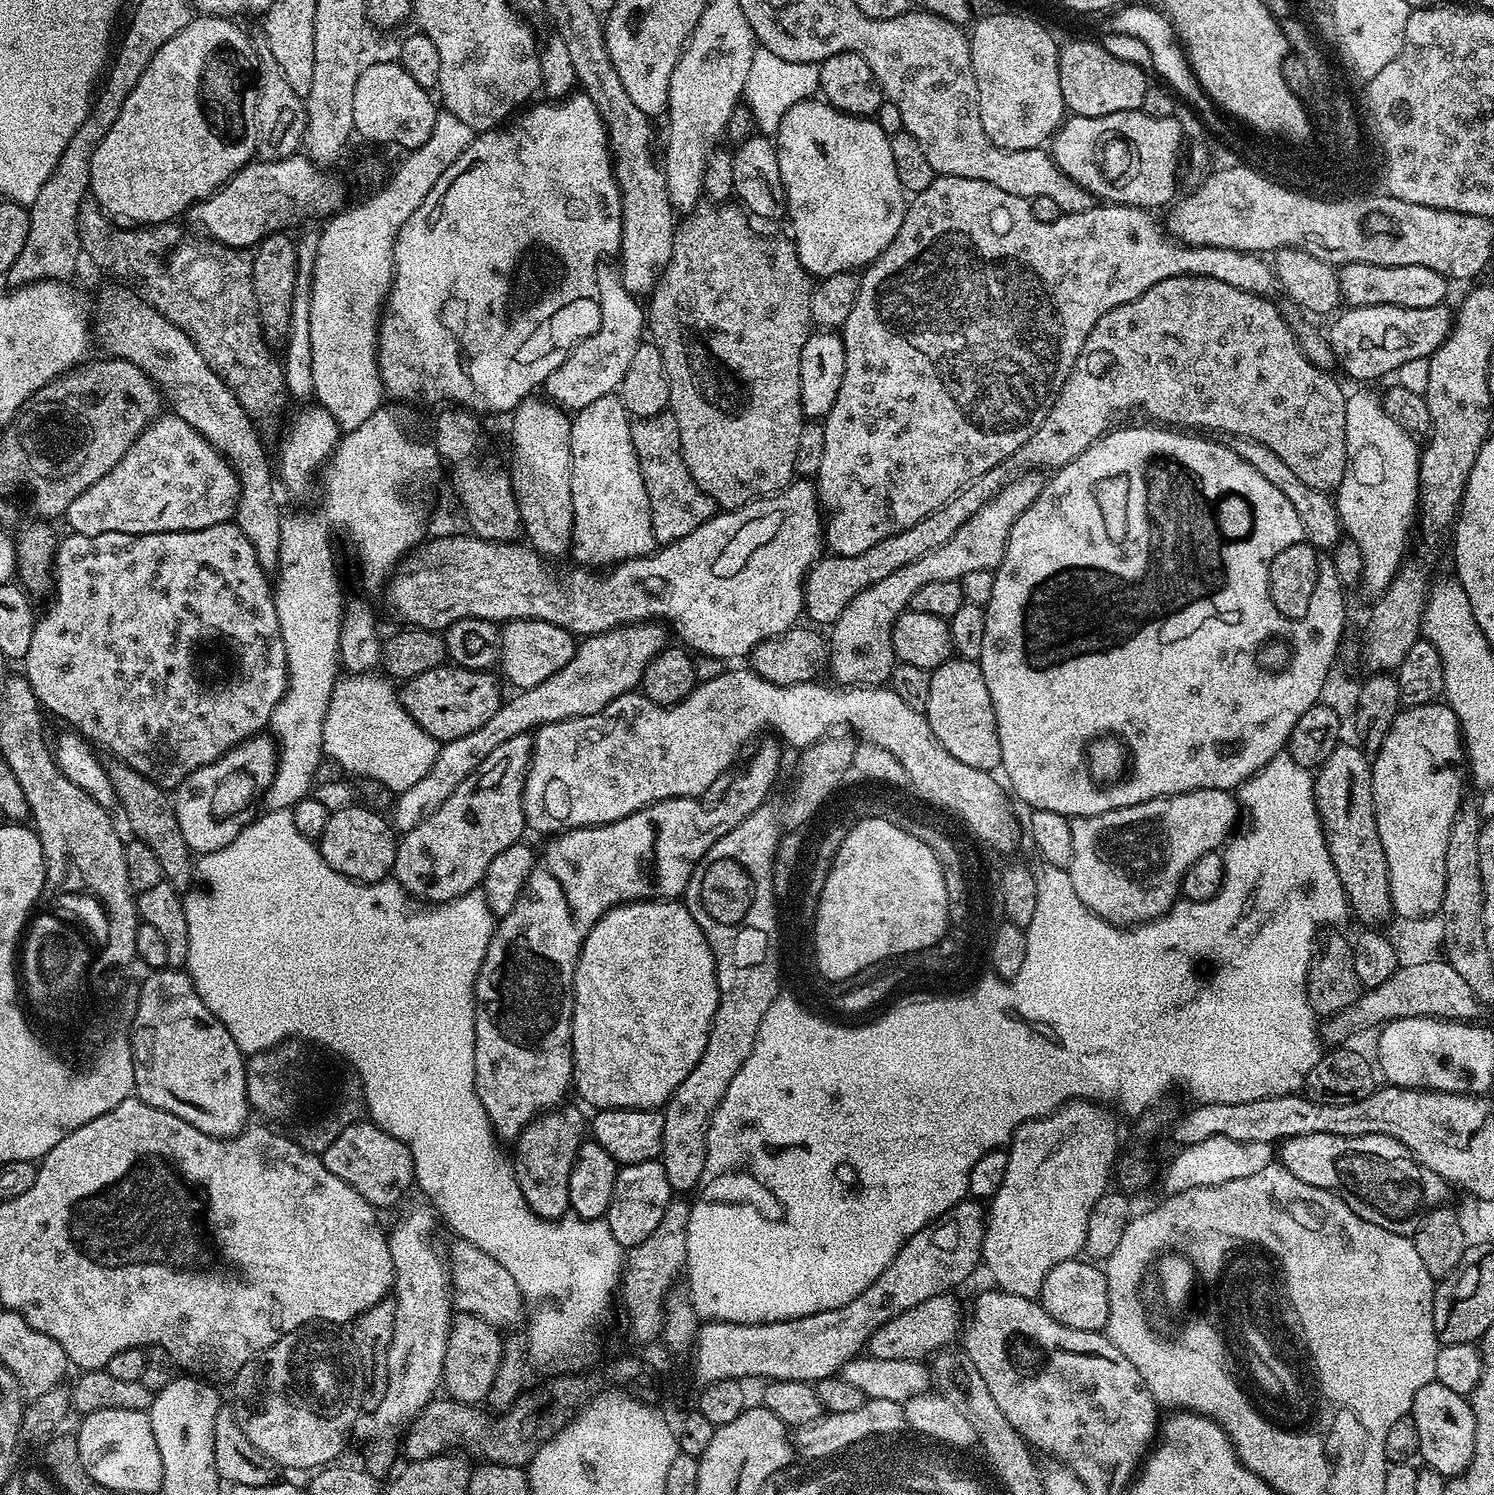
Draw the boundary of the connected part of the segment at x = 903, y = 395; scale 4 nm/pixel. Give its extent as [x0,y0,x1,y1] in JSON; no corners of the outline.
[818,175,1277,556]

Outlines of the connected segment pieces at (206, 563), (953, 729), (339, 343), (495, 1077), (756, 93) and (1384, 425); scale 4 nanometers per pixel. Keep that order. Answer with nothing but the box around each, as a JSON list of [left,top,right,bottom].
[[22,523,288,790],[926,658,1001,772],[306,112,473,433],[474,739,782,1141],[742,47,820,134],[1334,392,1420,594]]

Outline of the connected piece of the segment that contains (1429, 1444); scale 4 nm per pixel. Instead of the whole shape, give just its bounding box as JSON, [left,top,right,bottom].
[1410,1382,1476,1478]

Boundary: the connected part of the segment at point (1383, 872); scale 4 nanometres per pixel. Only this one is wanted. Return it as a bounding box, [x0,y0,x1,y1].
[1312,742,1393,926]

